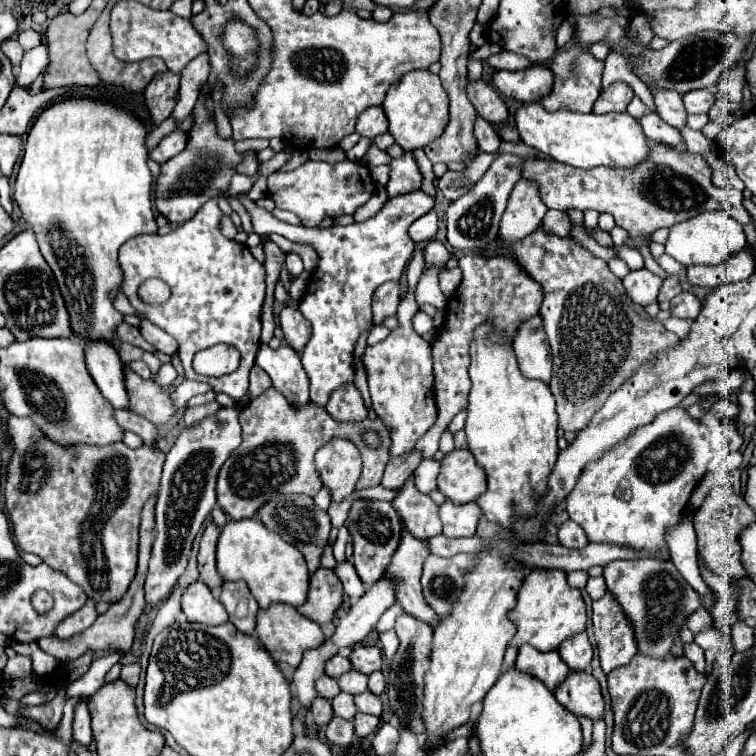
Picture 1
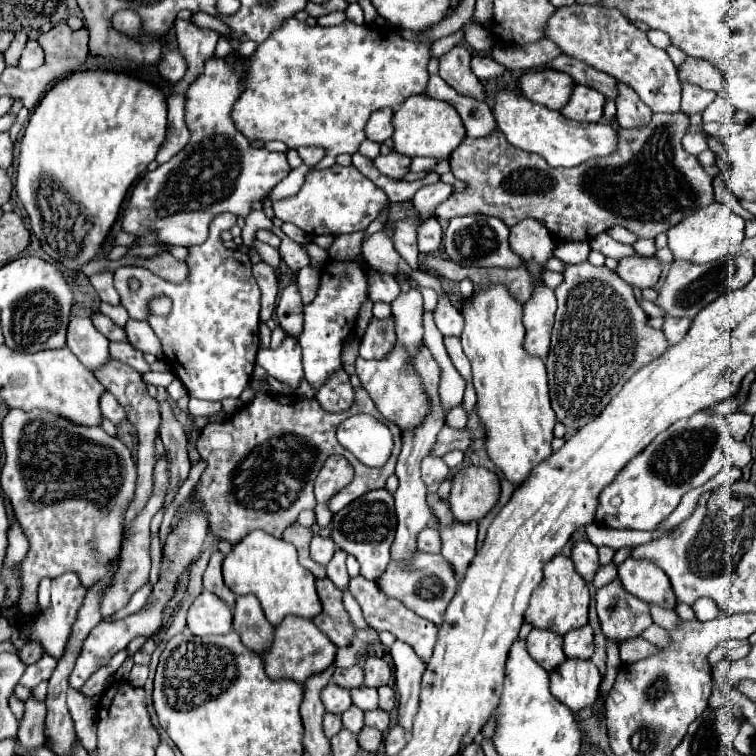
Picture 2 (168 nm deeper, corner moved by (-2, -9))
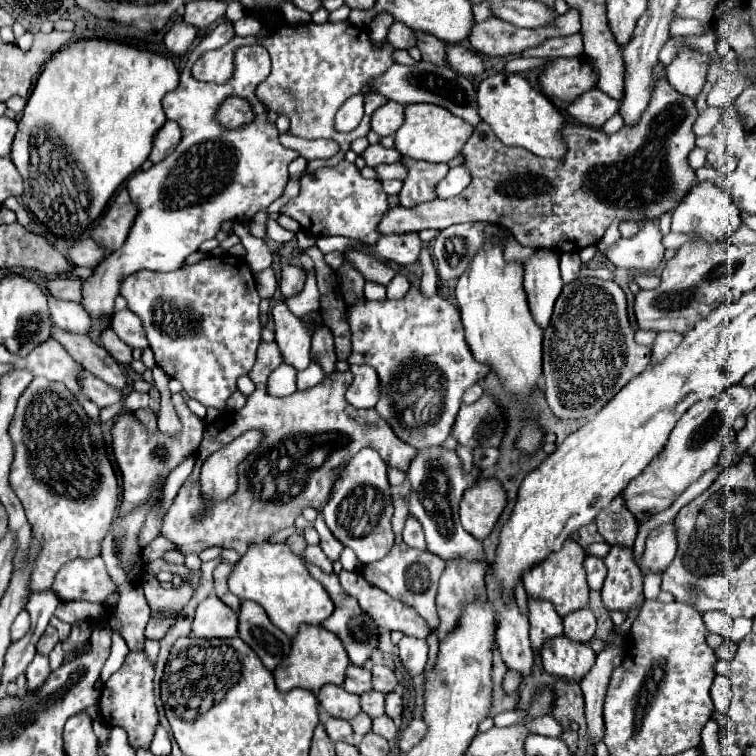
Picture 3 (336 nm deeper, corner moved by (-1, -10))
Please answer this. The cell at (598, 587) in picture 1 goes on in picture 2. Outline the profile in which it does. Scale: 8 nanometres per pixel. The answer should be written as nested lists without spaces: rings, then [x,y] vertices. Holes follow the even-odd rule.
[[[611,561],[611,563],[607,563],[607,565],[603,565],[599,571],[597,571],[597,575],[595,575],[595,581],[593,581],[593,585],[599,589],[599,587],[603,587],[603,585],[607,585],[607,583],[611,583],[613,579],[617,577],[617,565]]]

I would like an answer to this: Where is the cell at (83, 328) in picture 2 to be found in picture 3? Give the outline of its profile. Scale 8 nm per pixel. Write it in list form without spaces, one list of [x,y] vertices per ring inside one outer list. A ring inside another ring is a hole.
[[[50,296],[48,302],[50,302],[50,310],[52,310],[54,324],[58,328],[68,330],[72,334],[90,336],[92,322],[90,322],[88,312],[80,304],[76,304],[76,302],[64,302],[64,300],[58,300],[54,296]]]

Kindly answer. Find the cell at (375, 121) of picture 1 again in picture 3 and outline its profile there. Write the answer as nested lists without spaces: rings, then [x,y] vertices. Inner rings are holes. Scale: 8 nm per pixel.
[[[388,102],[374,110],[372,114],[372,132],[376,132],[380,138],[382,136],[392,136],[404,120],[404,106],[398,106],[396,102]]]

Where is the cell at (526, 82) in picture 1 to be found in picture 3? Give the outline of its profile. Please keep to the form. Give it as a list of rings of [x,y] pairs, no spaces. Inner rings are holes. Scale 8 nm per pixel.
[[[554,58],[538,76],[538,84],[554,106],[566,110],[574,98],[594,88],[596,78],[584,58]]]

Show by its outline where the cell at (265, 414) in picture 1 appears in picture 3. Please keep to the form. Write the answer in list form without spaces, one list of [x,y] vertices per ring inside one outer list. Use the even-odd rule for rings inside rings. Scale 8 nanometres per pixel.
[[[260,342],[256,352],[256,364],[250,370],[250,380],[256,384],[254,394],[234,416],[220,416],[218,422],[206,426],[204,440],[198,448],[198,460],[194,472],[178,490],[168,514],[164,516],[160,534],[170,540],[182,554],[200,554],[206,548],[232,548],[238,554],[246,552],[250,540],[266,542],[276,532],[294,524],[304,508],[312,506],[318,512],[326,506],[340,470],[352,460],[362,446],[378,448],[388,468],[408,470],[416,448],[406,446],[396,438],[390,424],[378,416],[374,408],[354,408],[346,400],[346,390],[352,382],[350,372],[334,372],[330,378],[310,390],[296,392],[286,398],[272,398],[266,394],[268,374],[282,364],[276,342]],[[248,430],[260,430],[264,434],[262,444],[244,458],[238,466],[238,490],[222,502],[204,502],[200,490],[200,468],[210,454],[236,440]]]

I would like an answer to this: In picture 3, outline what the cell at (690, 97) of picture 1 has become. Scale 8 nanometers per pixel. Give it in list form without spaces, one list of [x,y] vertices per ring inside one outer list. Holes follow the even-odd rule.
[[[688,48],[680,50],[674,62],[666,68],[668,82],[680,94],[696,100],[704,88],[708,72],[708,56],[692,52]]]

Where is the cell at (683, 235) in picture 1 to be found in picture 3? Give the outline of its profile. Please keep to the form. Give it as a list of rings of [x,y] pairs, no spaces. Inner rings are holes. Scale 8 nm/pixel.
[[[698,182],[690,190],[690,196],[686,196],[682,200],[682,204],[672,212],[672,232],[696,234],[700,240],[704,240],[708,244],[722,242],[730,232],[738,230],[740,226],[742,226],[740,210],[734,206],[730,194],[726,194],[726,190],[722,190],[710,182]]]

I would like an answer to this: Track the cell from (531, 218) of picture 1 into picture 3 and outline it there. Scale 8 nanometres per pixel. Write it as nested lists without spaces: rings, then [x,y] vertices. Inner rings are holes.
[[[534,248],[534,254],[524,262],[524,290],[534,322],[546,328],[552,318],[554,302],[562,290],[558,252]]]

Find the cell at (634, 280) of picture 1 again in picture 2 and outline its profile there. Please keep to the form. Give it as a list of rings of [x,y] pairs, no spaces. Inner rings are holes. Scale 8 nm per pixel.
[[[635,253],[633,257],[619,259],[615,273],[627,283],[637,285],[641,289],[653,287],[661,275],[661,261],[657,257],[645,257]]]

